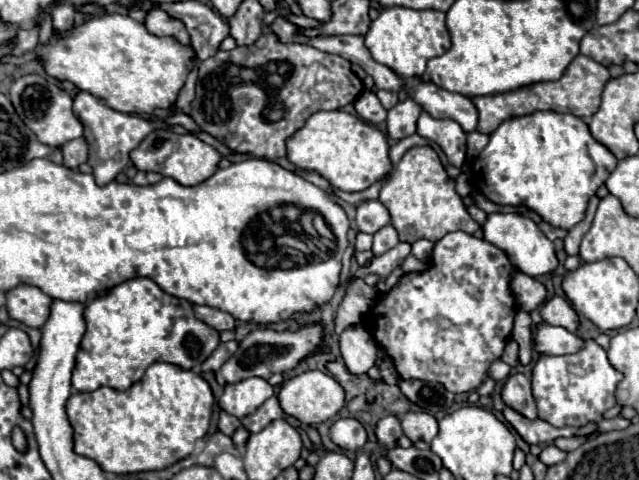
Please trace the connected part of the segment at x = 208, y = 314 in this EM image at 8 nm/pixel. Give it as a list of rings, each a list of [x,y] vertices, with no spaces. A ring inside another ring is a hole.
[[[196,305],[196,307],[194,307],[194,313],[196,313],[196,317],[200,317],[200,321],[204,321],[204,323],[210,325],[210,327],[214,327],[216,331],[226,331],[226,329],[234,331],[234,329],[236,329],[234,317],[228,315],[228,313],[224,313],[224,311]]]

